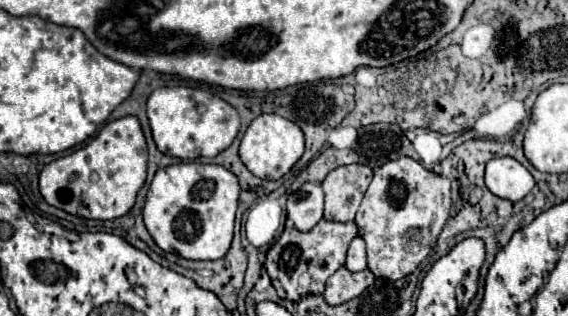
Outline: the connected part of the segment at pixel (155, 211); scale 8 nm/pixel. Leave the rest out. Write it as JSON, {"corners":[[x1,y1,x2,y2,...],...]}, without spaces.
{"corners":[[175,163,159,169,147,191,143,221,153,241,167,253,179,253,193,261,225,257,233,239,233,223,239,199,237,177,221,165]]}

